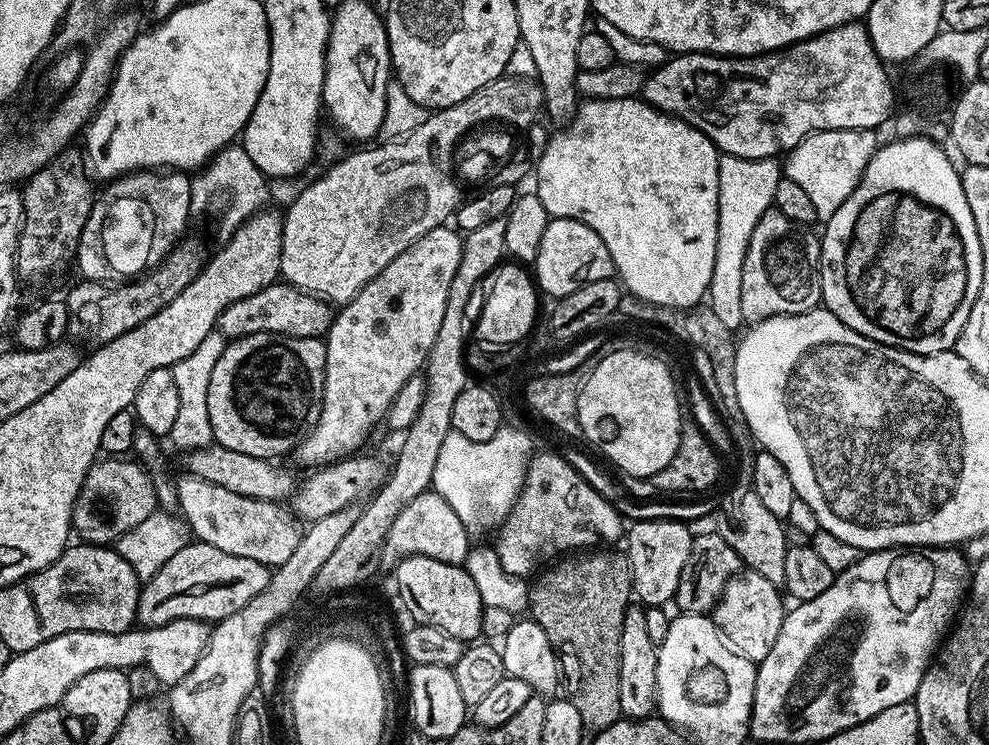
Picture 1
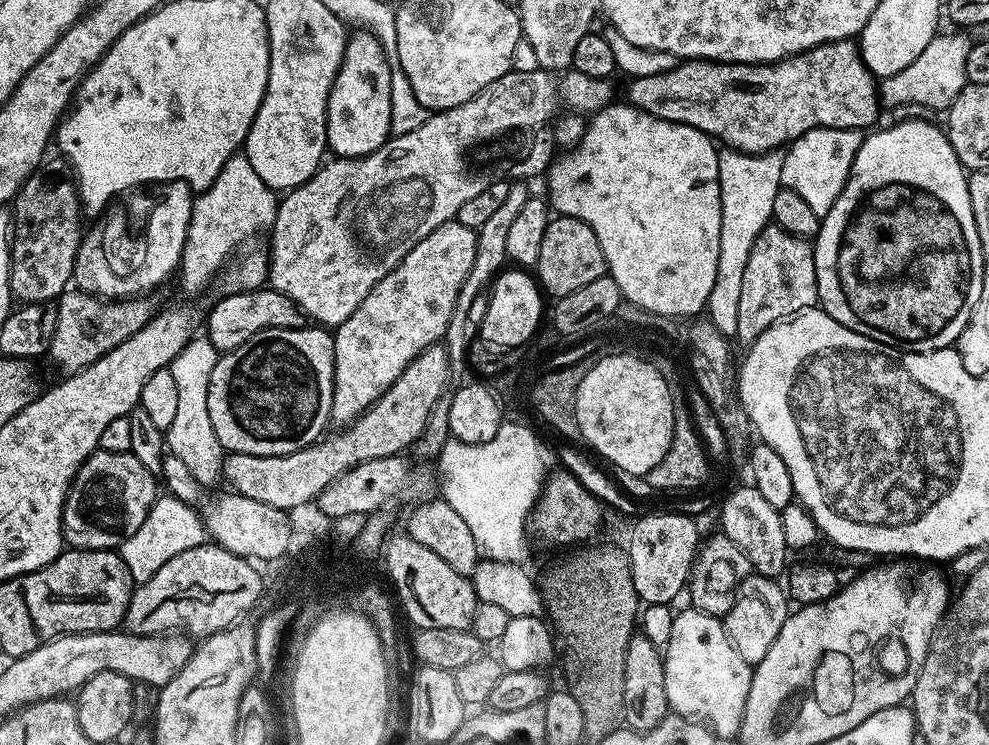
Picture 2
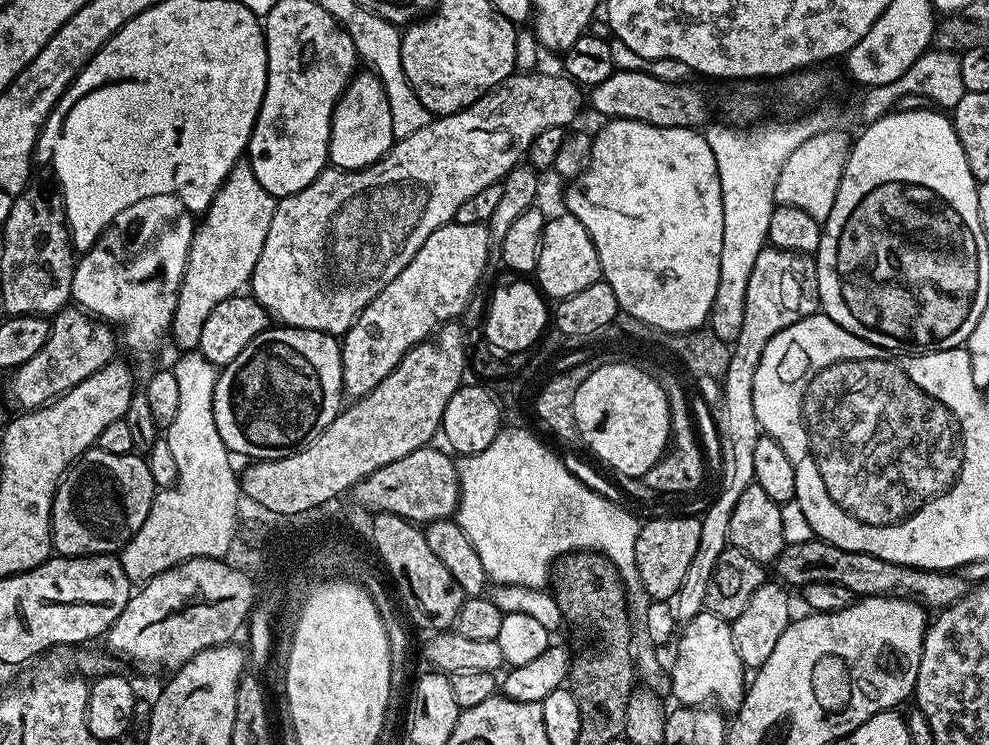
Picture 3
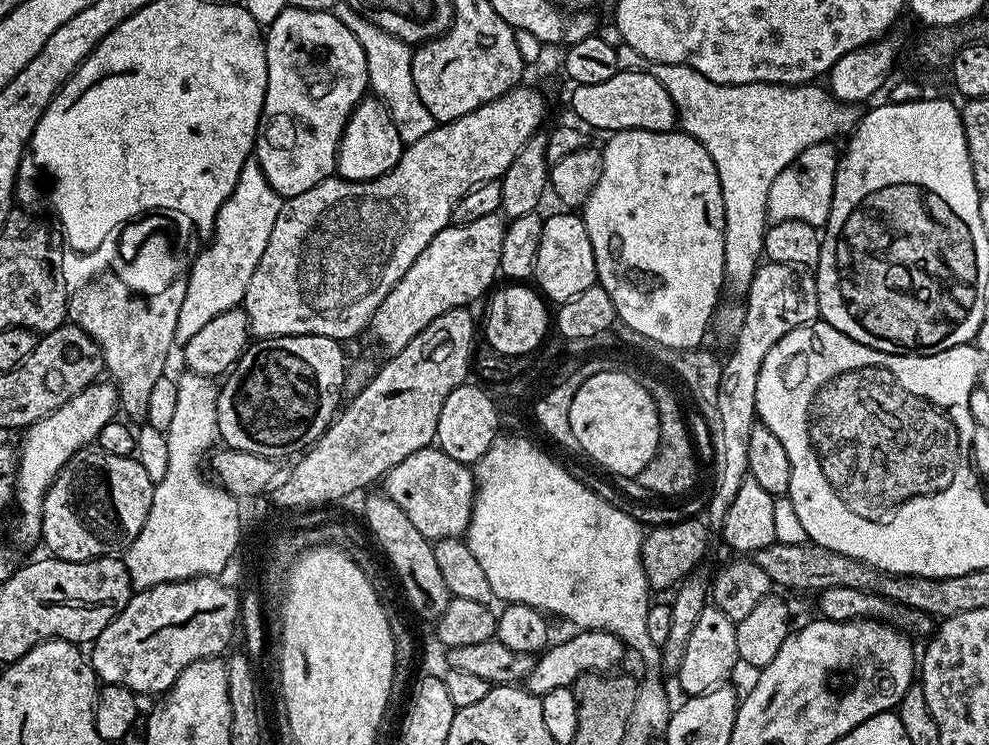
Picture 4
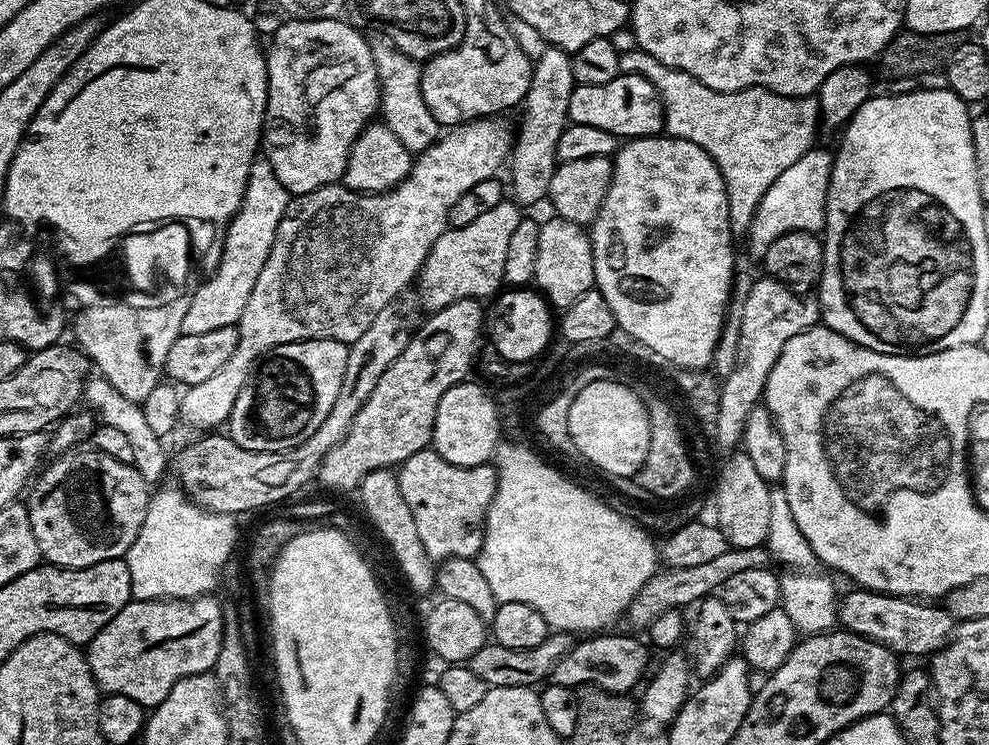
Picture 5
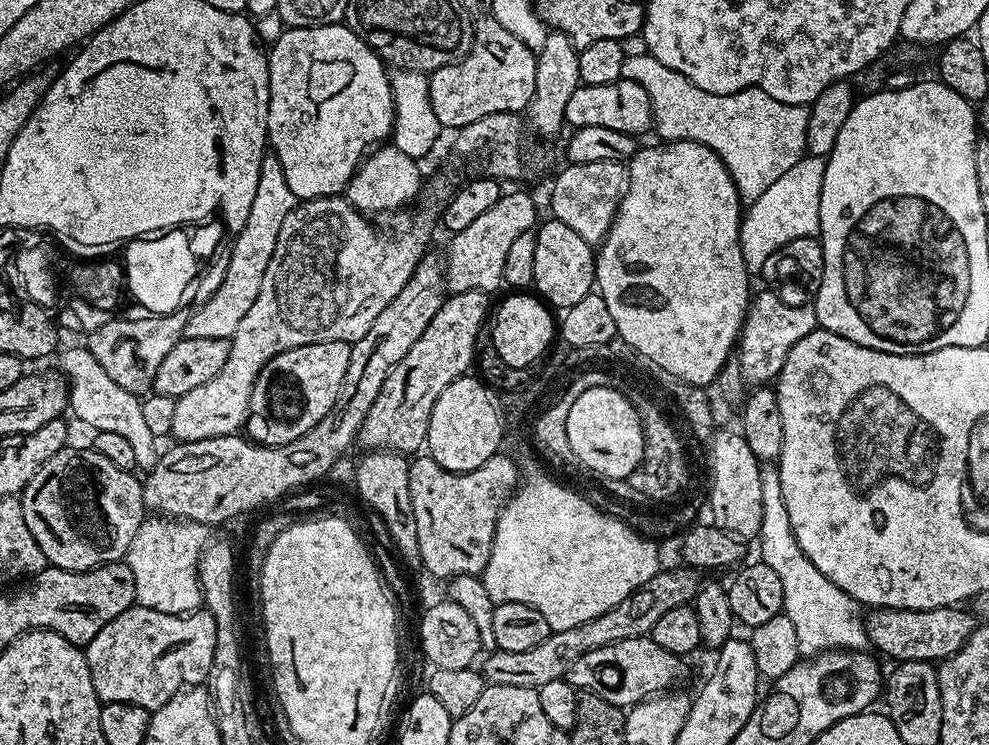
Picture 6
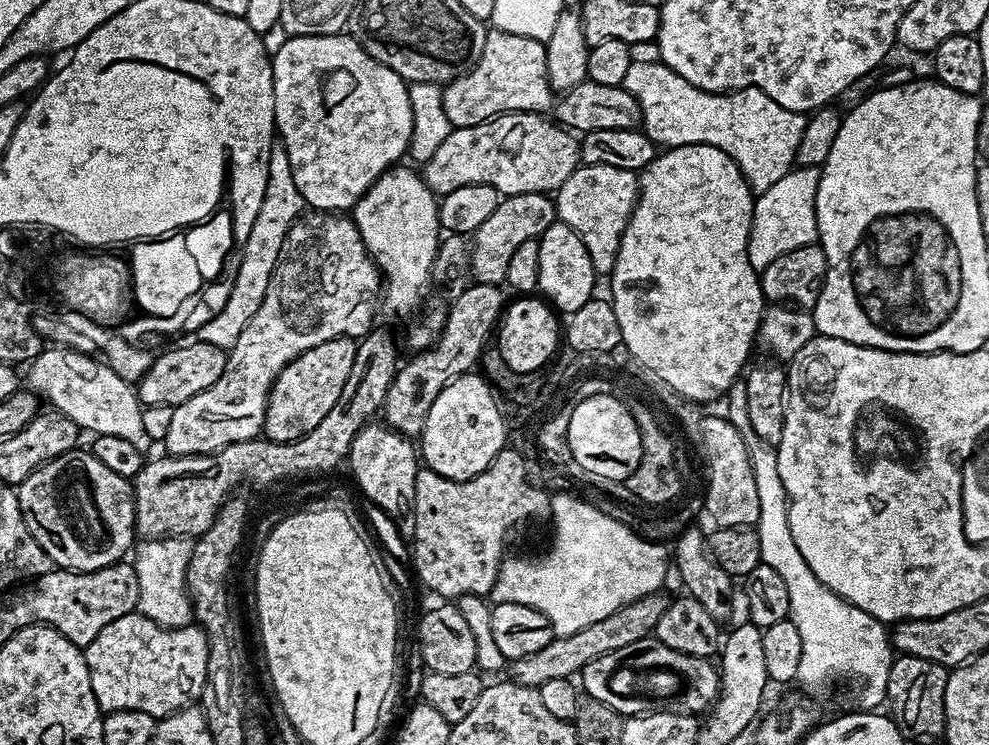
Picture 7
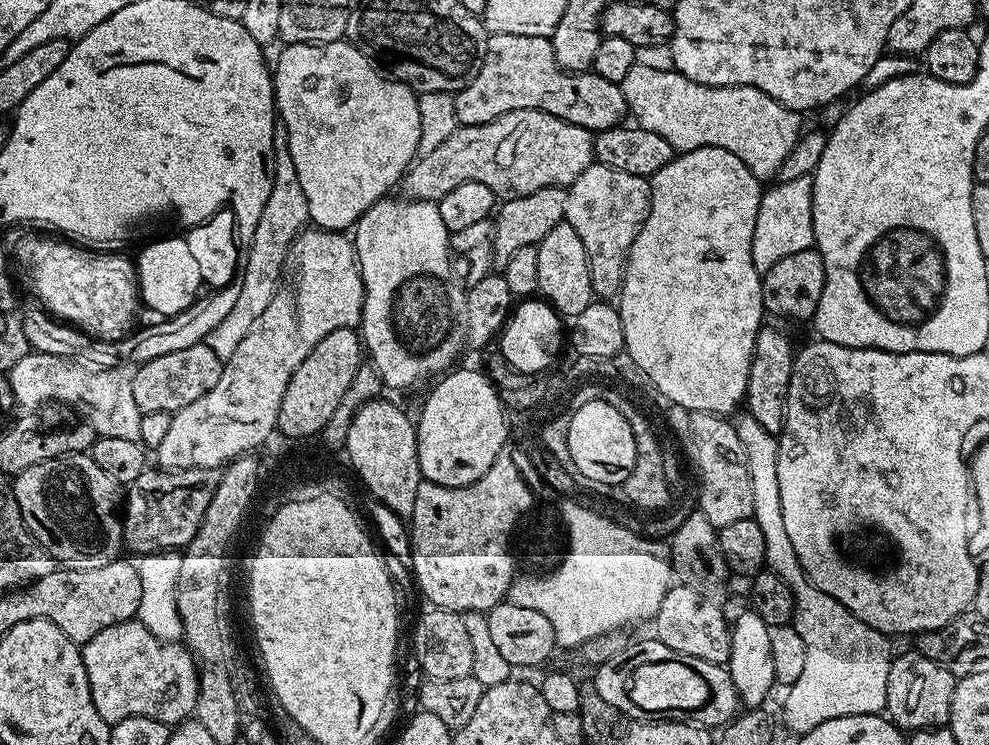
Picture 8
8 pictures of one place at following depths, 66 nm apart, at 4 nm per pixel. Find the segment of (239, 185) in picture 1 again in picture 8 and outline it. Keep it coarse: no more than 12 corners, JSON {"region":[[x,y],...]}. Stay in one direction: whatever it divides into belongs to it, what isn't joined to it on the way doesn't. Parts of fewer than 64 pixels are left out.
{"region":[[283,126],[274,130],[270,198],[246,249],[238,302],[210,330],[222,361],[278,290],[309,223]]}

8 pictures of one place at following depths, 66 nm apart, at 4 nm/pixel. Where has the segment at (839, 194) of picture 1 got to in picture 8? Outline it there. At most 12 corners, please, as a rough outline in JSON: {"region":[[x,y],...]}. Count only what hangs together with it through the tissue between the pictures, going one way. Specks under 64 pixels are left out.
{"region":[[812,177],[769,187],[754,222],[763,274],[815,243]]}

